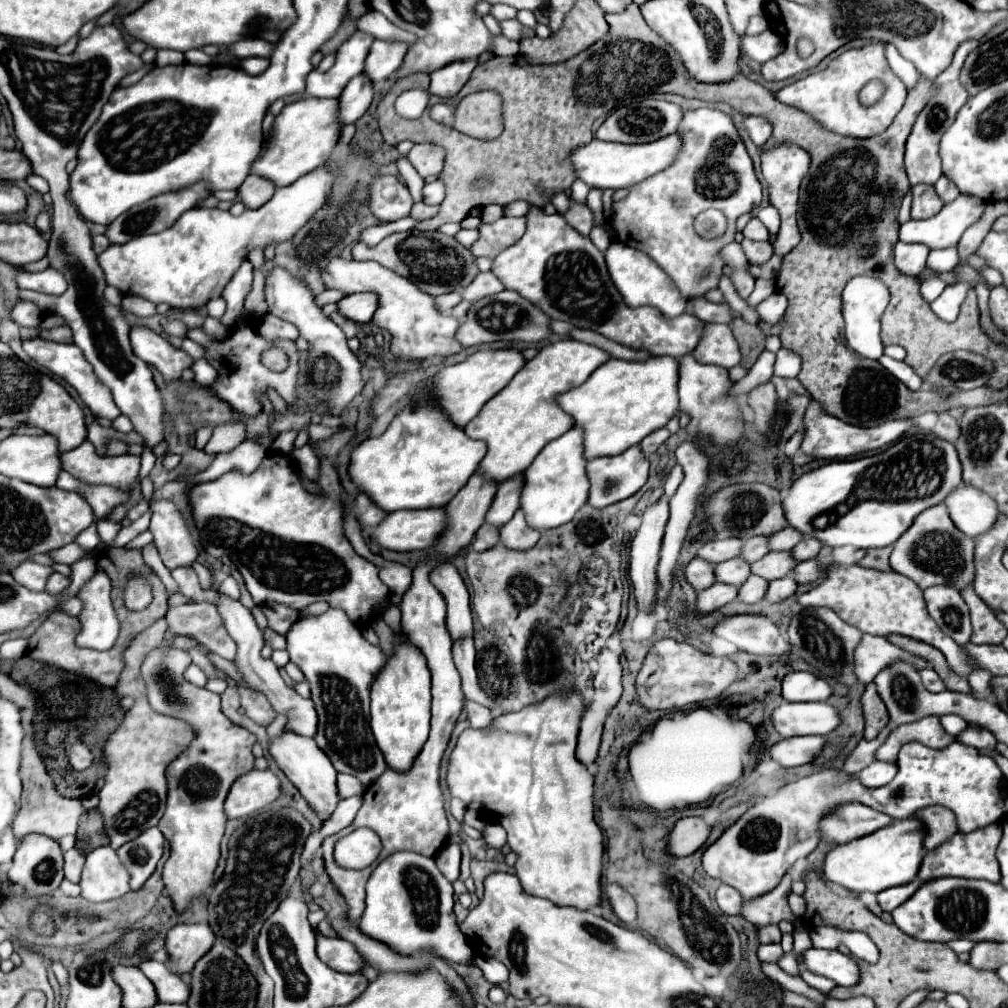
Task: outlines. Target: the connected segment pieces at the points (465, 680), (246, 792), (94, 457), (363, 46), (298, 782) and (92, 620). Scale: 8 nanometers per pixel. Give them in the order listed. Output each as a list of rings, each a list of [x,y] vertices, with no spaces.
[[[464,636],[452,642],[452,654],[454,654],[454,664],[462,676],[462,688],[464,694],[470,702],[482,704],[486,708],[492,710],[494,716],[500,716],[500,708],[496,706],[496,702],[492,702],[484,690],[478,684],[478,674],[476,674],[476,652],[474,652],[474,638],[472,636]]]
[[[250,770],[248,774],[242,774],[238,778],[224,802],[224,812],[228,820],[248,816],[256,810],[262,810],[270,806],[278,796],[282,794],[280,790],[280,780],[272,770]]]
[[[84,440],[78,448],[70,450],[70,452],[64,452],[62,454],[62,462],[64,462],[64,470],[74,474],[76,478],[84,480],[84,482],[90,482],[90,484],[112,484],[112,486],[118,486],[118,488],[130,488],[132,490],[132,498],[128,504],[124,506],[118,506],[114,512],[112,512],[112,518],[116,520],[122,520],[122,512],[128,512],[132,504],[136,504],[138,500],[142,500],[142,494],[140,494],[140,486],[138,486],[138,468],[140,468],[140,456],[108,456],[108,458],[102,458],[96,454],[94,446]]]
[[[356,30],[336,52],[336,64],[328,72],[312,70],[306,78],[306,94],[316,98],[338,98],[346,84],[364,68],[372,36]]]
[[[284,732],[282,736],[270,740],[270,754],[274,756],[280,770],[300,790],[302,798],[310,804],[310,808],[314,808],[316,816],[322,822],[328,820],[342,798],[340,798],[338,786],[336,786],[338,772],[334,770],[332,762],[326,758],[326,754],[322,754],[322,750],[318,750],[316,742],[312,738],[302,738],[298,734],[294,734],[294,732]]]
[[[102,572],[82,588],[78,598],[84,602],[84,610],[80,614],[82,632],[78,634],[78,646],[96,648],[96,650],[110,650],[118,638],[118,618],[112,610],[110,602],[110,578]]]

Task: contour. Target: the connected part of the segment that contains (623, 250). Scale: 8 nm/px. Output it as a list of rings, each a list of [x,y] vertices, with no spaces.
[[[612,242],[606,250],[606,264],[608,272],[612,276],[612,282],[620,290],[624,302],[628,306],[654,306],[666,316],[678,316],[686,308],[686,300],[682,298],[680,290],[674,286],[674,280],[652,260],[648,258],[642,250],[630,248],[620,242]]]

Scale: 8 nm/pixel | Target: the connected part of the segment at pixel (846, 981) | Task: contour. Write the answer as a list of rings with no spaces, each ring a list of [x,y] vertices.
[[[810,948],[804,952],[804,968],[810,972],[832,978],[838,986],[854,986],[858,984],[860,970],[854,958],[844,956],[838,950],[818,950]]]

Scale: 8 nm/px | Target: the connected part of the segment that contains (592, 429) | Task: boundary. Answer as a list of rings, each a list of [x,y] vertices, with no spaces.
[[[670,356],[648,358],[642,362],[612,358],[596,368],[582,386],[558,396],[558,404],[584,428],[588,460],[612,456],[628,450],[632,444],[640,444],[644,436],[664,428],[668,420],[680,412],[678,378],[680,362]]]

